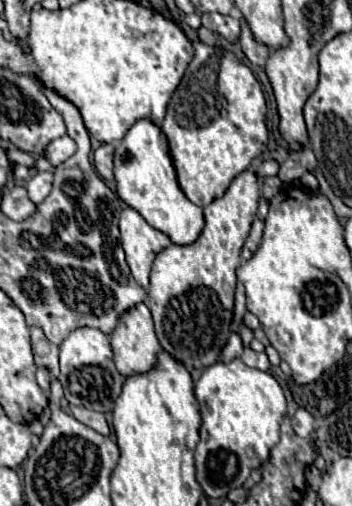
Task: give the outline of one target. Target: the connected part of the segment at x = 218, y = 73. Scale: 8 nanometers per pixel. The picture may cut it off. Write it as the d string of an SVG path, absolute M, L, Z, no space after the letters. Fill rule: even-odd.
M193 42L193 46L195 56L169 102L161 132L167 138L183 194L205 208L223 196L231 180L267 148L267 106L261 84L235 54L223 46L213 48L203 42Z

